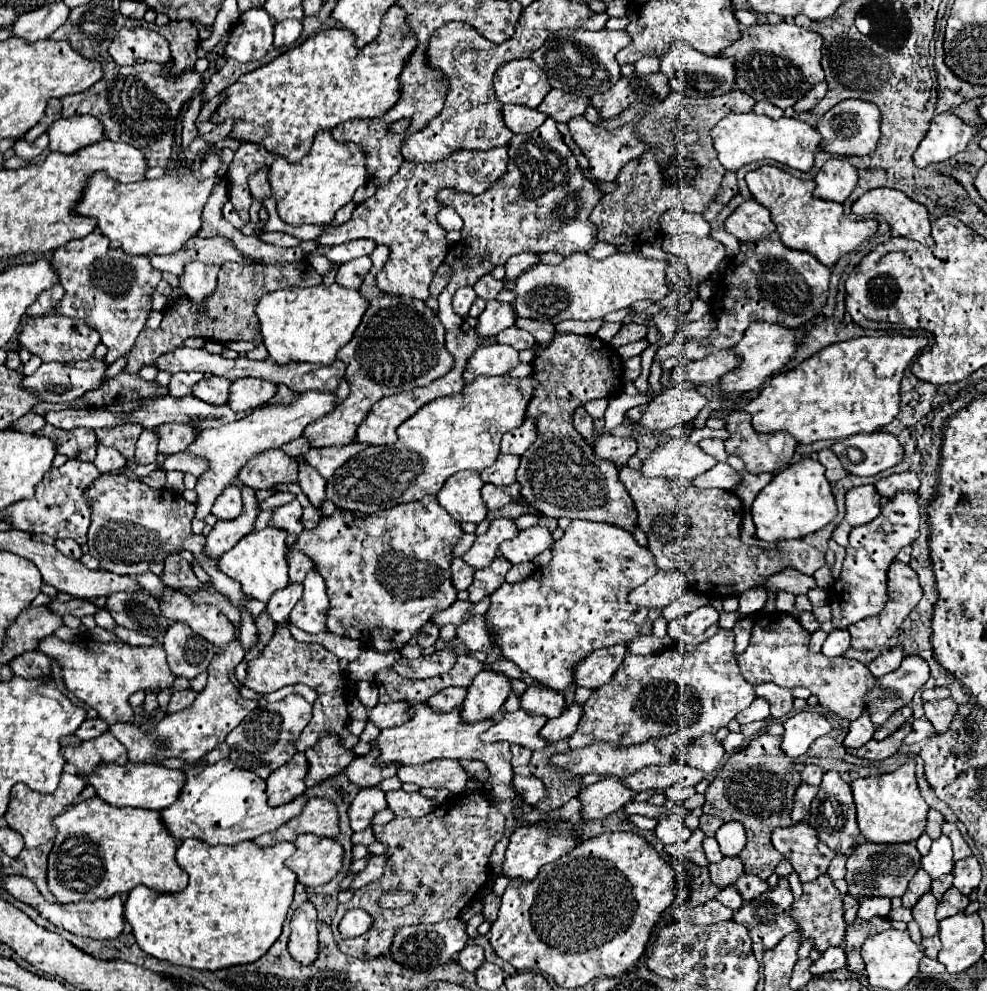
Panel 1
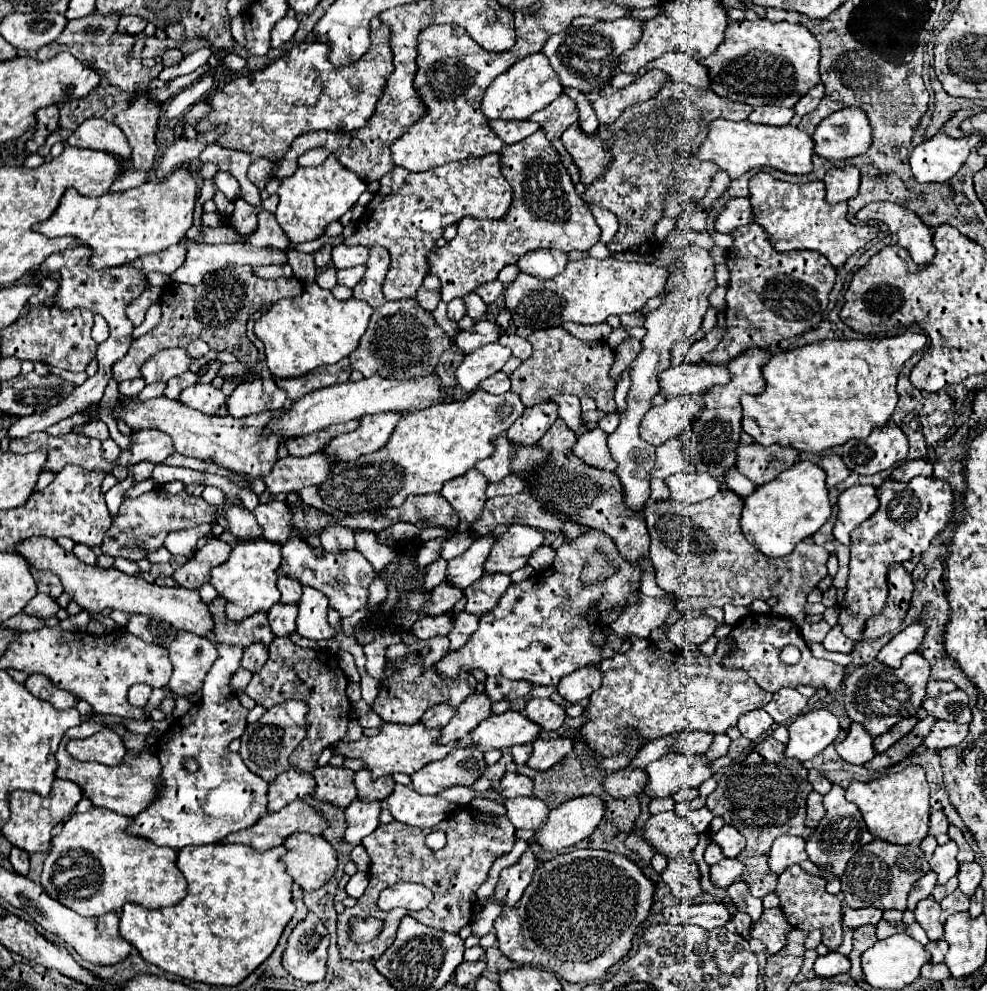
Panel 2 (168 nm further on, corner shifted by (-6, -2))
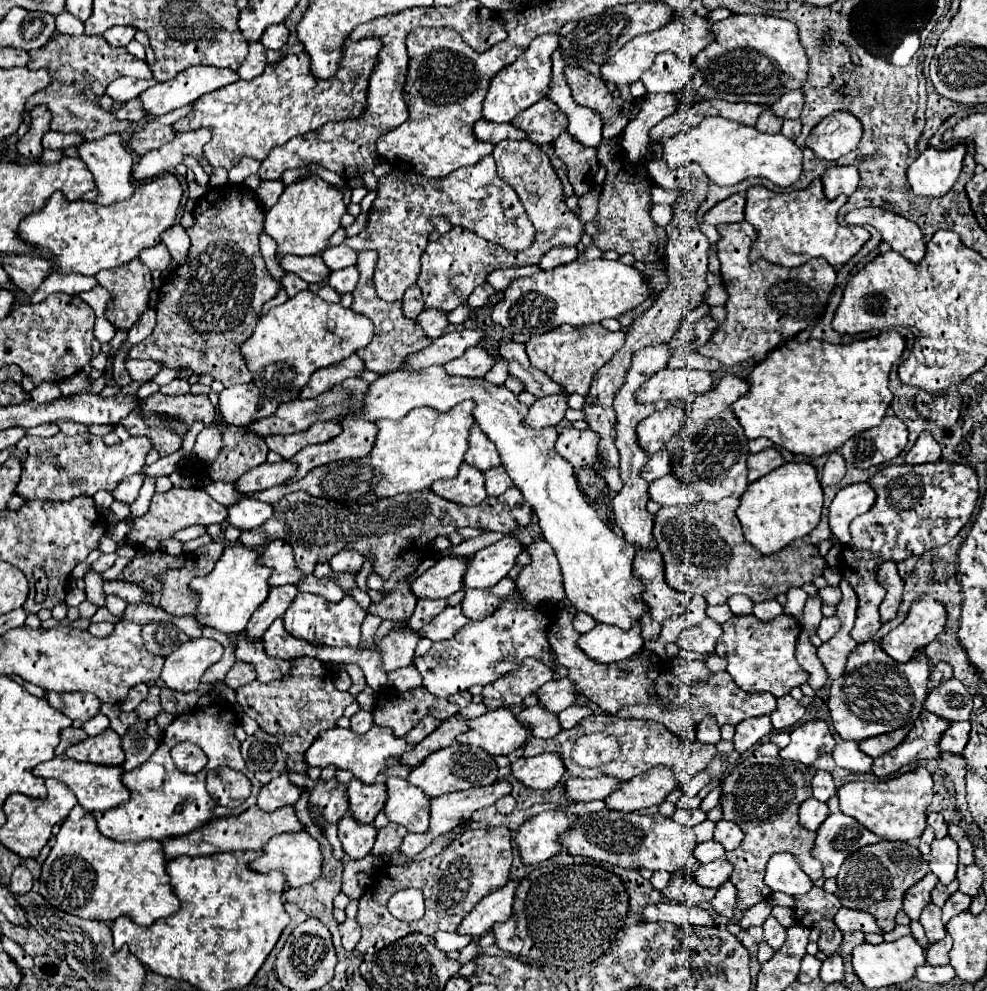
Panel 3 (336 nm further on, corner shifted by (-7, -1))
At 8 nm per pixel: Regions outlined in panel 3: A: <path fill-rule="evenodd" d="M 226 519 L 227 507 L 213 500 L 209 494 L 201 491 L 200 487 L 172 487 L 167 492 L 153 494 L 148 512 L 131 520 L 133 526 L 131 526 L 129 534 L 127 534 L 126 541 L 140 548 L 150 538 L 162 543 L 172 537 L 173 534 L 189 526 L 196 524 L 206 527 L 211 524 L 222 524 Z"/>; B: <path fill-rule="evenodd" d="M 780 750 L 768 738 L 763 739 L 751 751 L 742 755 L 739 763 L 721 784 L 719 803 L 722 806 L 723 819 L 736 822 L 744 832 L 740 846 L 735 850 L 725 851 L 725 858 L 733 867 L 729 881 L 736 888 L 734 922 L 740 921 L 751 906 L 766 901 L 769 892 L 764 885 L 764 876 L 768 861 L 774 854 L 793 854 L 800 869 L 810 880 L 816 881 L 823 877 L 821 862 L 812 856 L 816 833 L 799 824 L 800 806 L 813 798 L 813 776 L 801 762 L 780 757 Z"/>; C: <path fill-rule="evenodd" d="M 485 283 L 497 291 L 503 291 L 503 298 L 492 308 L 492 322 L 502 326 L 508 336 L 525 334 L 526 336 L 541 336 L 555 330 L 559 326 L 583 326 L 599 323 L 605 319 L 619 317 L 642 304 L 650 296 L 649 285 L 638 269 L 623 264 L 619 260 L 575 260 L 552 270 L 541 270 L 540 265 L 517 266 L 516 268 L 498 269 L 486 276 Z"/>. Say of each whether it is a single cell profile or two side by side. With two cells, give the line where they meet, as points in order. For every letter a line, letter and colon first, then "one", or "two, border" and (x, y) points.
A: one
B: one
C: two, border (541, 271), (514, 279), (505, 288), (505, 291)

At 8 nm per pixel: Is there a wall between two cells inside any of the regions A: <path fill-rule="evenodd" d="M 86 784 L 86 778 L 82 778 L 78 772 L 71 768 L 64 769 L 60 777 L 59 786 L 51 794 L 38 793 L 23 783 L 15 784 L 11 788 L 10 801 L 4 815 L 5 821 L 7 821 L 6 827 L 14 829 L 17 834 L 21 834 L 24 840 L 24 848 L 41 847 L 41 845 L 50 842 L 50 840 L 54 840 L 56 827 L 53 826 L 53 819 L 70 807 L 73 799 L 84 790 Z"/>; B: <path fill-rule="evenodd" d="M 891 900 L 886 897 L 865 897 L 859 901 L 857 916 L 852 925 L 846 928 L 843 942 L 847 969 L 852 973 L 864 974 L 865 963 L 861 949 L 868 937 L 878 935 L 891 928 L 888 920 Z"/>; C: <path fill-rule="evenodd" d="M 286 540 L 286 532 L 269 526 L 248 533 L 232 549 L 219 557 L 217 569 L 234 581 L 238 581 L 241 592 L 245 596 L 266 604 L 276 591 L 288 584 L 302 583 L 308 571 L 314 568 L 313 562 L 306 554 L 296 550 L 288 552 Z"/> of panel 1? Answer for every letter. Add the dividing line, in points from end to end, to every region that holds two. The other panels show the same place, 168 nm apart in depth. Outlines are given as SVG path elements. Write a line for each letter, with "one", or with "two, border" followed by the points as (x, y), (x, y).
A: one
B: two, border (856, 917), (859, 916), (867, 919), (880, 916), (887, 918)
C: two, border (288, 552), (286, 559), (289, 583)

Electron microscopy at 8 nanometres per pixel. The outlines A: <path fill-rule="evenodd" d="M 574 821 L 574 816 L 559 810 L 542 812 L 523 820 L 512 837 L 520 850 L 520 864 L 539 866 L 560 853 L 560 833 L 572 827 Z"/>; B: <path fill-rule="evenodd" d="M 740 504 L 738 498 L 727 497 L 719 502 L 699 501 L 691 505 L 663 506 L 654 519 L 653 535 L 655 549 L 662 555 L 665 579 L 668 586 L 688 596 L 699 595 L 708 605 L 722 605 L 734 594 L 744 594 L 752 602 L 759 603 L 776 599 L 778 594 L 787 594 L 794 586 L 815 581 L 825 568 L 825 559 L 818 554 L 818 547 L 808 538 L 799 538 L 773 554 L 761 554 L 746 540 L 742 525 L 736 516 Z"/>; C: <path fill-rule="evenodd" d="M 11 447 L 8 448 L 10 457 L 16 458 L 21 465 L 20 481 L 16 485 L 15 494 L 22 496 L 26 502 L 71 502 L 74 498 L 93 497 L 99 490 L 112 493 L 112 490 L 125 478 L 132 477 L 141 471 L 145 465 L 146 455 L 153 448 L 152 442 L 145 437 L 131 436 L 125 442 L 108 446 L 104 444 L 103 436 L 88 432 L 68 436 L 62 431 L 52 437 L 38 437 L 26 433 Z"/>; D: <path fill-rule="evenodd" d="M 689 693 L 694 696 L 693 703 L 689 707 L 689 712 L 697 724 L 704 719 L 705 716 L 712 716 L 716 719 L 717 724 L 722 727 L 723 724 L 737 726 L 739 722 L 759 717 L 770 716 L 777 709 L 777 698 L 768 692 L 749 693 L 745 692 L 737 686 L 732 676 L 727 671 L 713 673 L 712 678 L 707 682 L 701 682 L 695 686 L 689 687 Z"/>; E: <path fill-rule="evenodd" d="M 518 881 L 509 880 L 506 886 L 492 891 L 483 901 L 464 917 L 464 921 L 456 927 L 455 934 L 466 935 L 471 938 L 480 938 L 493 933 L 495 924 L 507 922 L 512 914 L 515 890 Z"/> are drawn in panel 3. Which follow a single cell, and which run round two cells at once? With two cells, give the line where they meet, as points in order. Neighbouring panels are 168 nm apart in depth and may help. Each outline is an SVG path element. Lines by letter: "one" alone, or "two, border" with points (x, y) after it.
A: one
B: one
C: one
D: one
E: one

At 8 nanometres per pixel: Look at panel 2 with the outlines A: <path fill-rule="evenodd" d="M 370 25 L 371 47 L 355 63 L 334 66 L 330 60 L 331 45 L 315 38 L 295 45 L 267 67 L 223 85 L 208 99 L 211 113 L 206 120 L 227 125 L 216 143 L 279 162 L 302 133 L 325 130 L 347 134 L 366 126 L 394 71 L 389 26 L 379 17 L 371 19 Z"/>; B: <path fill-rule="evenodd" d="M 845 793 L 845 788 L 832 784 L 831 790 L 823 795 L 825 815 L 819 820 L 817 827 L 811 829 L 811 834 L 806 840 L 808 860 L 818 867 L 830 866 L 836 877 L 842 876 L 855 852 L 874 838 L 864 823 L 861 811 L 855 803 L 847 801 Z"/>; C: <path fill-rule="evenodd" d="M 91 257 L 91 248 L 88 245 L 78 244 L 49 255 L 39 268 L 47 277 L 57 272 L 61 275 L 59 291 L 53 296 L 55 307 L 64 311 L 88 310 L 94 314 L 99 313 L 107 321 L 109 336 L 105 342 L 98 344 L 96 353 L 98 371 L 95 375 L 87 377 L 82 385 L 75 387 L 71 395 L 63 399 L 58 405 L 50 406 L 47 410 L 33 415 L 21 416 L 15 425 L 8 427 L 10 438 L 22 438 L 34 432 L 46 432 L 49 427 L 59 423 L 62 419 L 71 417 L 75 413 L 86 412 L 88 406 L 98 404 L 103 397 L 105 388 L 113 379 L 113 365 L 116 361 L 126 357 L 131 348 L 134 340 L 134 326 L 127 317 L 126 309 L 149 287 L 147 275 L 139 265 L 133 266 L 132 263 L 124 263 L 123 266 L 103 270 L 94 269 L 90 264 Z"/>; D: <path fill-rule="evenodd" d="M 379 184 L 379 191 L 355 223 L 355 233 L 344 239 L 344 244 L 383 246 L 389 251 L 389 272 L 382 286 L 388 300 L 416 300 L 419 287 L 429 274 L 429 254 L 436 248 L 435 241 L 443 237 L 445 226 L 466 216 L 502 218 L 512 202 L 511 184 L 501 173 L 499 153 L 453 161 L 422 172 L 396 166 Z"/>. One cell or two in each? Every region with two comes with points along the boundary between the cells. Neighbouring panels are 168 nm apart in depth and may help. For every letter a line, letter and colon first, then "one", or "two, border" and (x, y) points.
A: one
B: one
C: one
D: one

